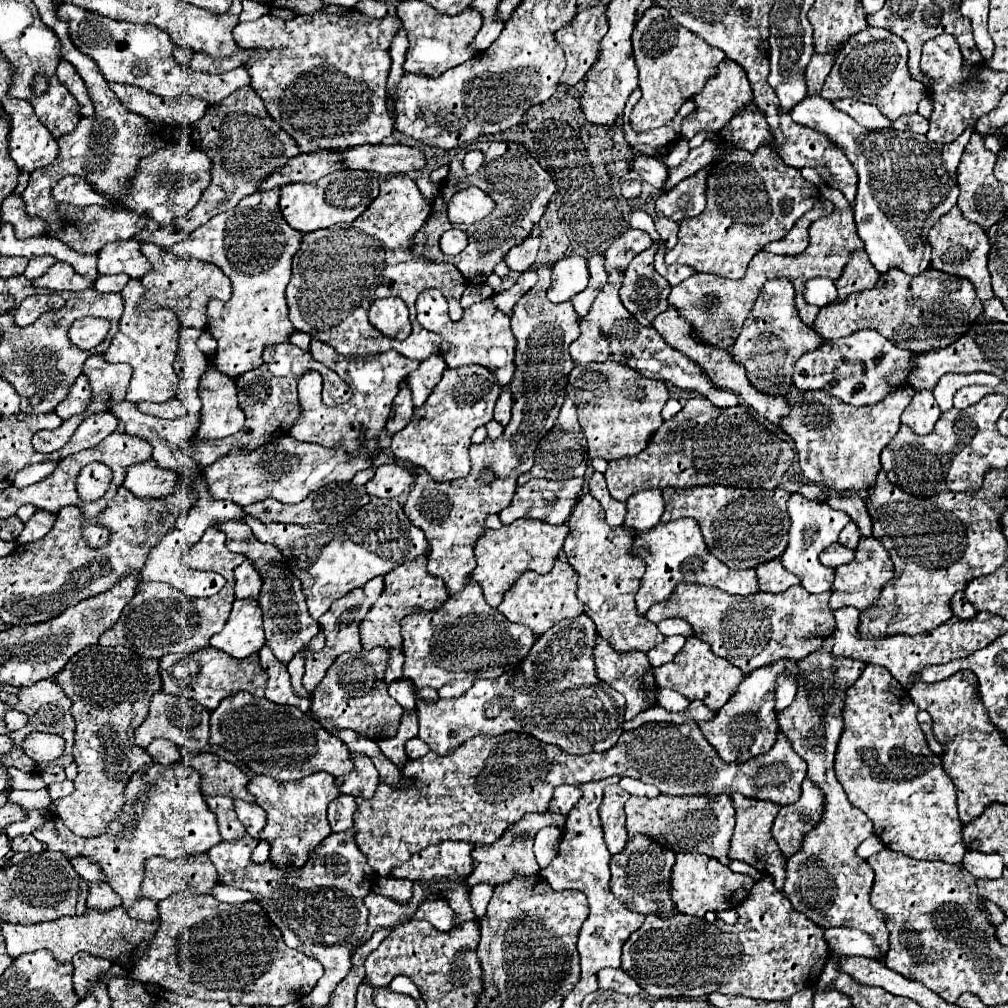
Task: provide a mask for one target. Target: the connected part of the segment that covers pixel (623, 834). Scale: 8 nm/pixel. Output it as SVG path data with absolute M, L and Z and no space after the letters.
M618 784L608 786L604 790L604 800L598 808L602 830L604 830L604 842L610 854L618 854L624 848L624 844L628 842L626 814L624 814L624 804L628 798L630 794L626 794L626 790L622 790Z

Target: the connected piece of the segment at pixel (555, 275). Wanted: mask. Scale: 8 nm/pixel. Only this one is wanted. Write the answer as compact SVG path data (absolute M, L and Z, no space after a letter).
M570 254L552 266L552 284L548 288L550 302L572 300L588 284L588 264L584 256Z

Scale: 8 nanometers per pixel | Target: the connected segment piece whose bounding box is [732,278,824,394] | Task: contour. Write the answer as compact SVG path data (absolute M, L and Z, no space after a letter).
M774 278L766 280L760 288L750 316L744 320L742 330L732 346L732 354L734 360L746 366L748 378L754 386L758 386L758 390L768 394L784 394L786 386L792 382L794 362L806 350L814 350L822 342L824 340L814 332L814 328L798 318L792 282L788 278Z

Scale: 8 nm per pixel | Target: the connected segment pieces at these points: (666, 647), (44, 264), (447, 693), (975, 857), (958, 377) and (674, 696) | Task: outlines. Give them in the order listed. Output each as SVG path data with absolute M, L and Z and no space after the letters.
M670 636L670 638L666 638L662 644L654 646L654 648L648 652L650 664L652 664L654 668L658 668L662 662L672 660L672 658L682 650L684 642L686 642L684 636Z
M34 256L34 258L30 258L30 262L28 262L28 266L26 266L26 278L28 280L32 280L32 278L36 278L36 274L44 274L46 270L48 270L48 266L52 266L56 262L56 258L54 256Z
M462 680L462 682L450 682L446 686L442 686L442 690L438 690L440 698L458 698L460 694L466 694L470 690L472 682L470 680Z
M976 850L966 852L962 864L974 878L998 878L1004 868L1000 854L982 854Z
M972 372L972 374L946 374L938 380L938 384L934 386L932 394L940 406L942 412L952 408L952 396L970 384L986 384L986 386L998 386L1000 380L996 376L984 374L984 372Z
M662 688L658 690L658 704L670 712L682 712L690 706L690 700L670 688Z

